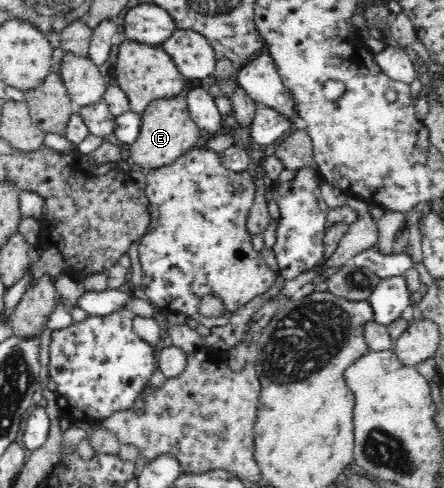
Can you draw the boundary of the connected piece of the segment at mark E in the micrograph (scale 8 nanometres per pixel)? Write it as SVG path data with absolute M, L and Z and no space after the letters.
M179 94L151 101L140 115L139 133L129 147L129 157L135 165L148 171L169 165L187 150L196 147L205 136L200 127L190 120L187 99L183 99Z

